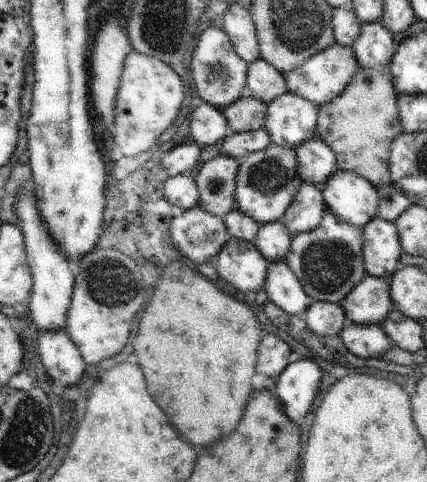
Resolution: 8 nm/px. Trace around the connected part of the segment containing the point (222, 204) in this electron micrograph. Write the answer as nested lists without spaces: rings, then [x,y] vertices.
[[[218,154],[200,165],[194,178],[200,192],[199,206],[221,218],[236,208],[236,176],[243,160]]]

